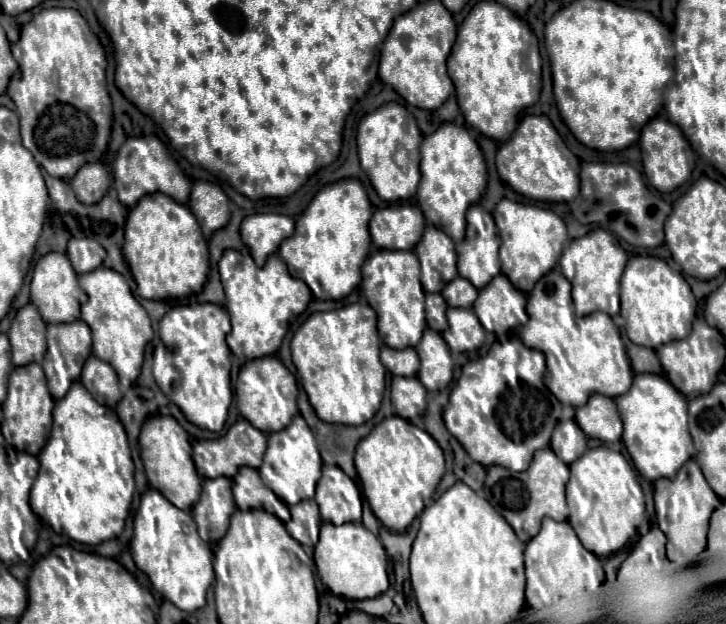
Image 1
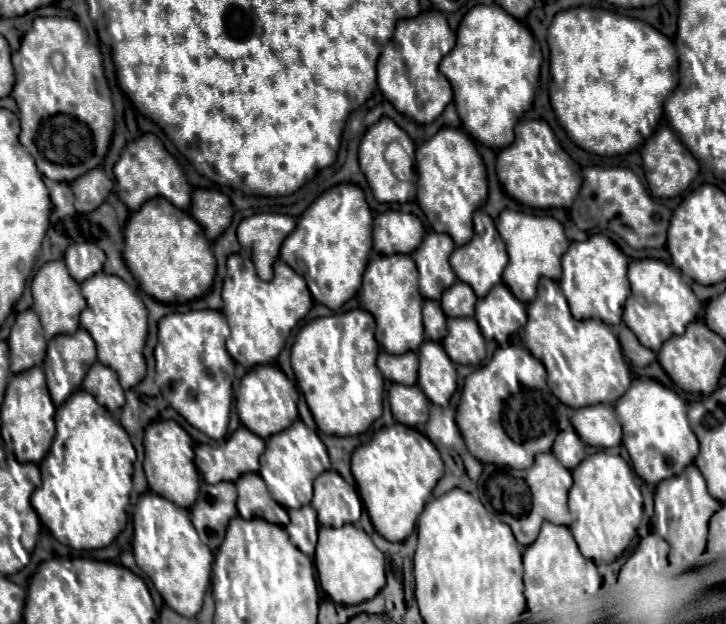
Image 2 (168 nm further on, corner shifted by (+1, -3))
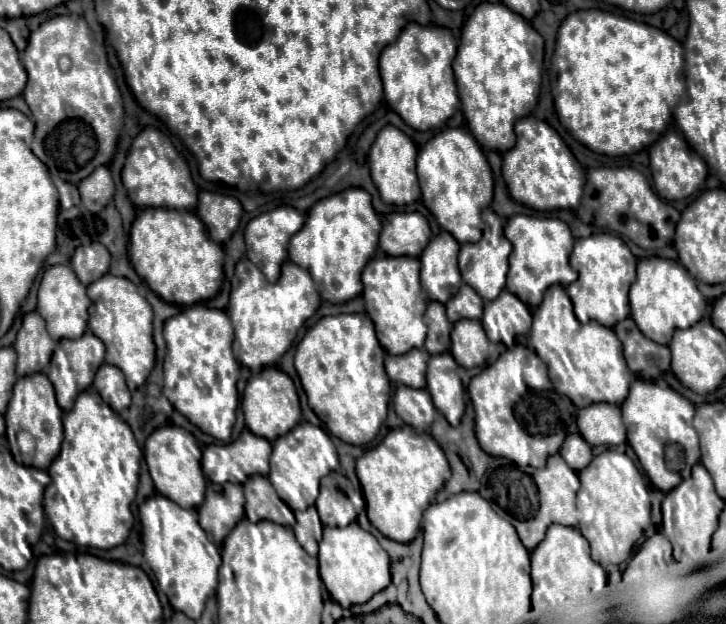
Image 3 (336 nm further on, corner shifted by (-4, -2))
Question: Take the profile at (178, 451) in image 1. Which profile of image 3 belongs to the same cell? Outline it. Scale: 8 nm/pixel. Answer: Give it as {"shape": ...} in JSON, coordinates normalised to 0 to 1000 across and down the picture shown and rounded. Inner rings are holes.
{"shape":[[[227,679],[216,686],[200,708],[200,740],[205,747],[205,760],[213,772],[219,792],[236,798],[241,808],[252,814],[271,814],[282,798],[285,769],[277,753],[277,721],[271,705],[263,692],[241,683]]]}

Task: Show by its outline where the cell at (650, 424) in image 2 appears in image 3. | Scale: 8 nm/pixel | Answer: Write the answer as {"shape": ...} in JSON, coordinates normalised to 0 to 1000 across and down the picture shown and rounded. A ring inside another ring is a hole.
{"shape":[[[875,609],[864,641],[855,647],[864,705],[875,721],[888,760],[910,785],[921,788],[952,763],[952,750],[963,740],[963,699],[955,686],[955,647],[921,619],[897,609]]]}

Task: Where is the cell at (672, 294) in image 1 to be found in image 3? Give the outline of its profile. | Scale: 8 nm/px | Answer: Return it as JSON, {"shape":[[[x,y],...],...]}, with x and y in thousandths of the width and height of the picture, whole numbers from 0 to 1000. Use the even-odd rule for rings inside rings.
{"shape":[[[902,410],[880,417],[877,449],[869,455],[866,465],[866,487],[869,510],[875,513],[880,529],[886,529],[891,542],[908,551],[919,551],[933,526],[946,526],[963,516],[974,492],[968,471],[960,465],[957,449],[938,423]]]}

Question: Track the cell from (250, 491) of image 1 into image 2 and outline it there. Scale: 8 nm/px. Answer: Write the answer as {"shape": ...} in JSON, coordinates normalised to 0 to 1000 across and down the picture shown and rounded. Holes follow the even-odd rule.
{"shape":[[[339,758],[325,771],[328,784],[328,822],[336,832],[366,832],[369,838],[380,841],[397,841],[397,822],[391,813],[386,813],[369,790],[364,768],[355,758]]]}

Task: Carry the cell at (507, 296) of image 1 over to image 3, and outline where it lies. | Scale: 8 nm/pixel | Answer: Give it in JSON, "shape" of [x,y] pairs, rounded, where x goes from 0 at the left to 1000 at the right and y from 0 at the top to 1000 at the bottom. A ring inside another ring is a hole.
{"shape":[[[693,465],[682,484],[668,487],[663,516],[674,545],[707,558],[709,542],[726,535],[731,526],[731,497],[709,471]]]}

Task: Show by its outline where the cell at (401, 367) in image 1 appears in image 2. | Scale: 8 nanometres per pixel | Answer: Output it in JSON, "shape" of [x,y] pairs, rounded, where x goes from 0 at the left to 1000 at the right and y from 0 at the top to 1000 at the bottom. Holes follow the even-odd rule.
{"shape":[[[526,563],[521,569],[521,591],[526,601],[543,614],[573,617],[576,607],[576,572],[573,566],[562,563],[559,569],[537,569]]]}

